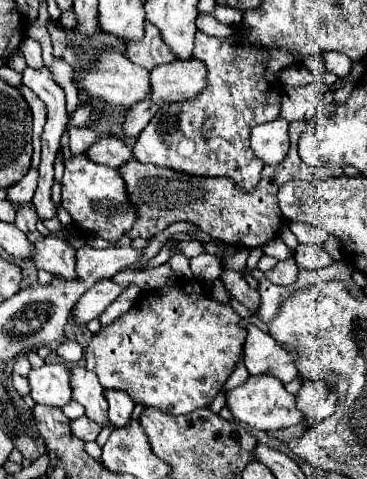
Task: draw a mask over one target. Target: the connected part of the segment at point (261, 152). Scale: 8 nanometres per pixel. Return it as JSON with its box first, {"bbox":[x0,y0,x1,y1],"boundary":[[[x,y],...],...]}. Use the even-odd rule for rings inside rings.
{"bbox":[251,118,290,165],"boundary":[[[277,118],[251,130],[251,144],[255,148],[255,154],[265,165],[272,165],[274,159],[283,159],[286,156],[290,146],[288,127],[288,122]]]}

